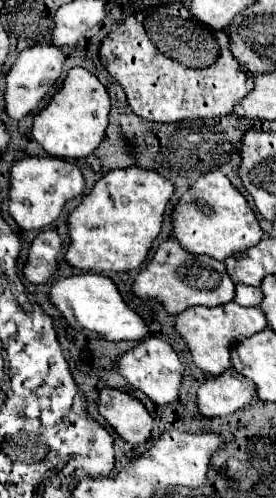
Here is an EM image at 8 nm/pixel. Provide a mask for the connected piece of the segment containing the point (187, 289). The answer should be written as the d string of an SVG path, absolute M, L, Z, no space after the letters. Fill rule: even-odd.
M174 238L164 240L152 260L136 274L132 282L132 294L140 300L156 300L168 314L180 314L192 306L214 308L234 300L234 282L226 276L224 262L210 256L194 256L186 252Z

